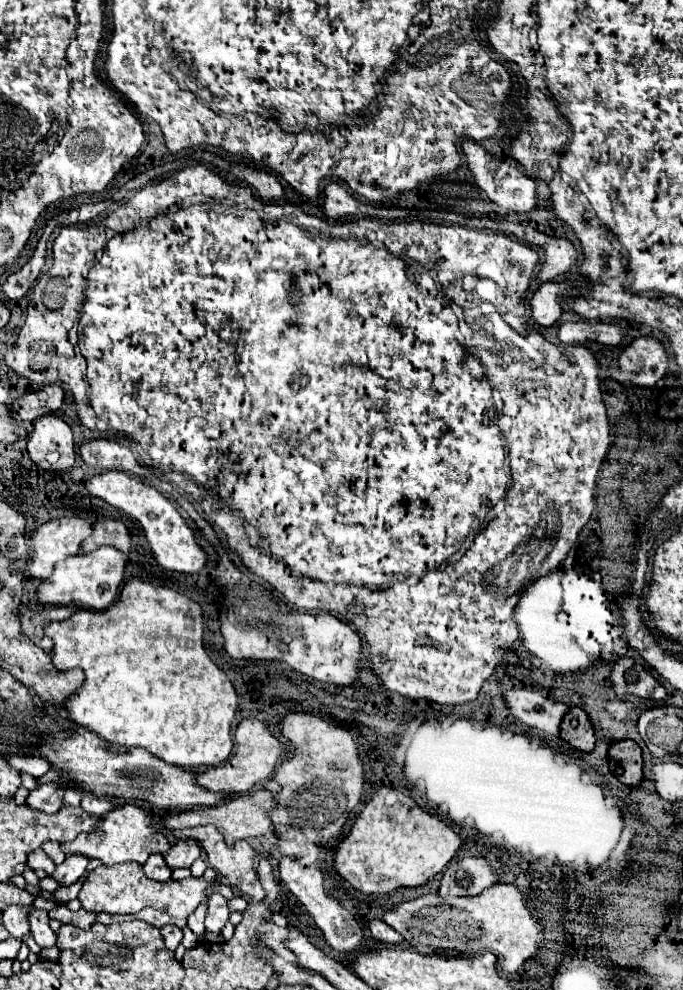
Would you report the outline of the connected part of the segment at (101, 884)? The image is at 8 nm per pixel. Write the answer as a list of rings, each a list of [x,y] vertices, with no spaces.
[[[125,862],[117,866],[99,866],[95,868],[85,884],[79,890],[79,902],[81,908],[91,912],[109,912],[109,914],[135,914],[143,908],[155,908],[163,910],[169,916],[175,918],[187,918],[199,904],[207,900],[205,888],[211,886],[211,882],[205,882],[203,878],[185,878],[185,880],[167,880],[157,882],[147,878],[141,872],[141,864],[137,862]]]

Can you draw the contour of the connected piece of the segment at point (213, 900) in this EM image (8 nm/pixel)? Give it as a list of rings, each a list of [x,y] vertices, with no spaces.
[[[211,894],[207,900],[207,916],[205,916],[205,930],[207,932],[221,932],[223,924],[229,918],[229,908],[227,908],[227,898],[221,894]]]

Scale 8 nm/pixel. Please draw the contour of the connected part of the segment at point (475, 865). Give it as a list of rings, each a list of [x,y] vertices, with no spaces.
[[[483,858],[453,860],[443,872],[439,896],[477,896],[493,882],[495,876]]]

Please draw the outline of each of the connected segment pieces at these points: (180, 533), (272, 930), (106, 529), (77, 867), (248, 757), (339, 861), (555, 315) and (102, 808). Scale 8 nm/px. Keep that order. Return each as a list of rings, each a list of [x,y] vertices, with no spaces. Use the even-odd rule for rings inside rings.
[[[109,470],[103,474],[97,474],[85,482],[85,488],[91,496],[105,500],[107,504],[123,510],[133,520],[137,520],[145,532],[145,540],[149,542],[151,556],[157,560],[157,564],[171,572],[199,572],[207,564],[207,554],[197,544],[193,530],[187,526],[185,518],[175,510],[175,506],[161,496],[157,490],[147,488],[145,484],[129,478],[125,472]]]
[[[262,923],[258,928],[258,936],[261,941],[271,948],[275,954],[279,954],[281,958],[285,958],[285,960],[291,960],[291,964],[297,964],[297,960],[295,960],[295,956],[293,956],[293,952],[291,950],[287,950],[285,946],[283,946],[283,940],[287,938],[290,927],[279,927],[272,923]]]
[[[103,520],[93,524],[93,534],[81,544],[81,554],[89,554],[101,546],[113,546],[119,552],[131,550],[131,538],[129,530],[121,520]]]
[[[69,856],[69,858],[65,858],[63,864],[59,864],[55,868],[51,878],[57,880],[61,886],[71,886],[87,870],[87,864],[89,864],[89,860],[85,856]]]
[[[247,718],[247,720],[241,720],[237,730],[235,730],[235,750],[229,756],[229,760],[223,766],[219,764],[215,768],[207,768],[205,772],[199,772],[195,782],[205,790],[223,792],[227,796],[245,794],[247,790],[251,790],[259,782],[271,778],[275,766],[285,756],[285,752],[287,752],[285,744],[273,732],[269,732],[263,722]]]
[[[379,788],[367,802],[351,832],[335,846],[333,868],[361,894],[389,894],[401,886],[423,886],[439,874],[463,844],[443,820],[421,810],[415,800],[395,788]]]
[[[545,282],[541,284],[541,288],[531,296],[529,306],[531,306],[531,318],[539,324],[539,326],[553,326],[561,314],[563,314],[563,306],[561,306],[561,296],[571,292],[571,284],[557,284],[557,282]]]
[[[83,792],[83,798],[81,798],[81,808],[85,812],[91,812],[95,816],[103,816],[107,814],[111,808],[115,808],[115,804],[107,798],[99,798],[99,796],[93,796],[91,792]]]

